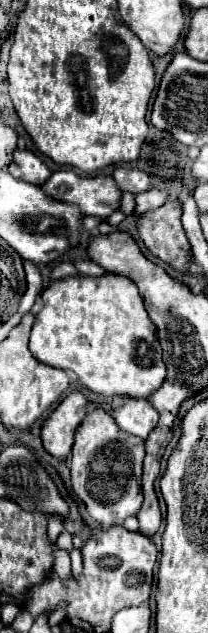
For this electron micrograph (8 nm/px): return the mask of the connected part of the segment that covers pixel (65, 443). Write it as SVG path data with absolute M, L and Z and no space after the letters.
M71 391L65 401L51 413L41 429L43 447L55 457L65 461L71 455L77 427L87 415L87 399L81 391Z

